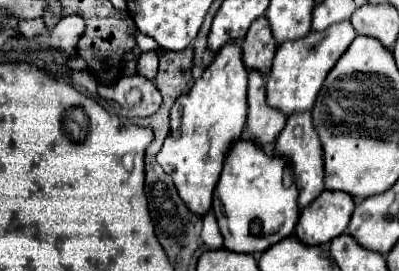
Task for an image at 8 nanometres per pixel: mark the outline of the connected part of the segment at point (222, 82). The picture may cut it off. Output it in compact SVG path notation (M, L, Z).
M227 43L219 49L213 63L203 71L203 75L195 81L189 93L181 95L173 109L171 109L171 125L169 135L165 137L165 143L161 151L157 153L159 165L173 177L173 183L177 187L177 193L183 197L183 203L193 209L193 213L199 213L199 217L207 215L211 211L213 201L213 189L219 181L219 175L223 171L223 161L227 153L231 151L233 143L239 141L245 129L245 115L247 115L247 69L241 61L241 49L237 43Z

